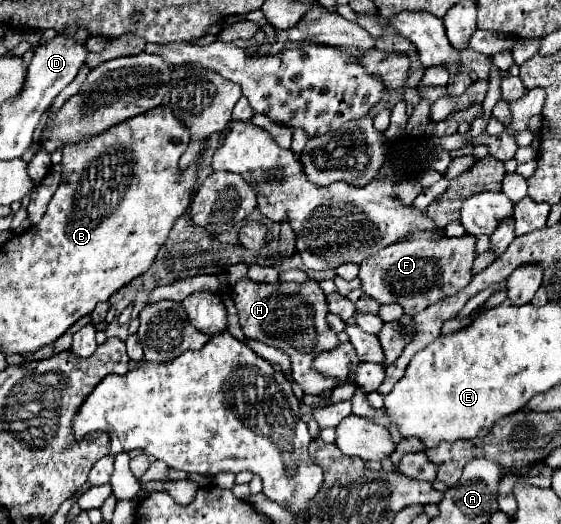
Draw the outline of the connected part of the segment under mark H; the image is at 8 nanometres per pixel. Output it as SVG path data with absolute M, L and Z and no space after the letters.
M245 277L235 285L233 301L239 311L239 323L245 335L287 353L293 363L293 379L305 393L321 395L323 391L337 387L335 379L325 377L313 367L315 355L339 347L337 333L331 331L325 321L327 303L315 279L307 279L305 283L255 283Z

